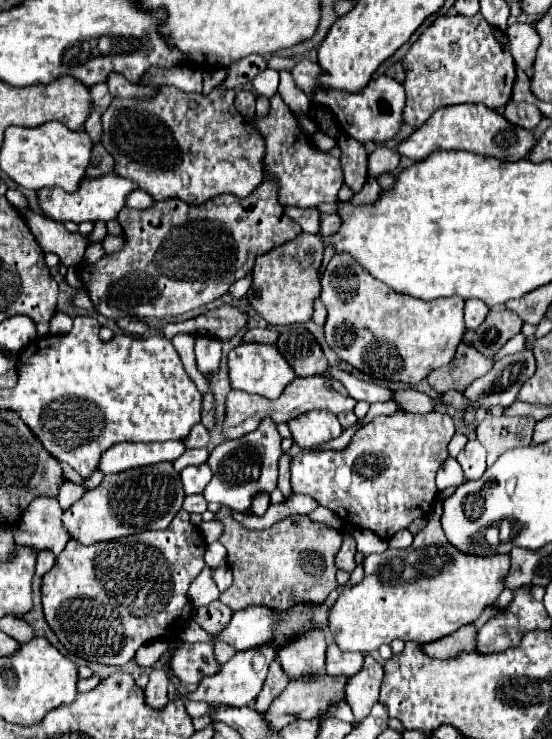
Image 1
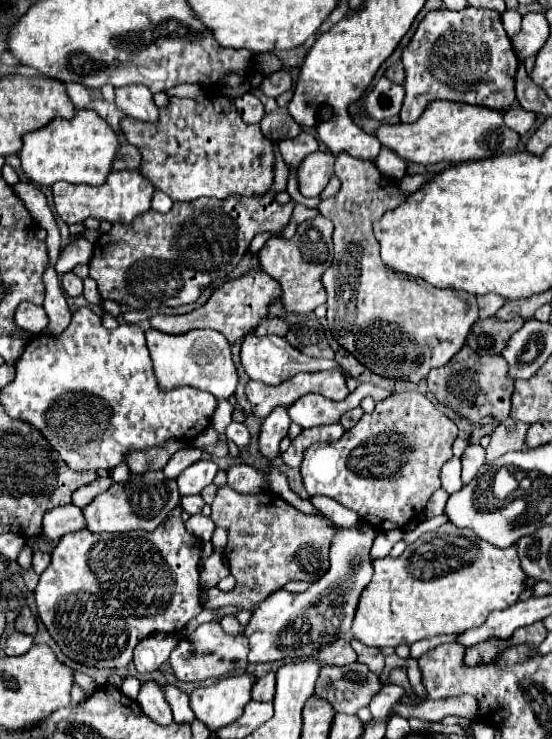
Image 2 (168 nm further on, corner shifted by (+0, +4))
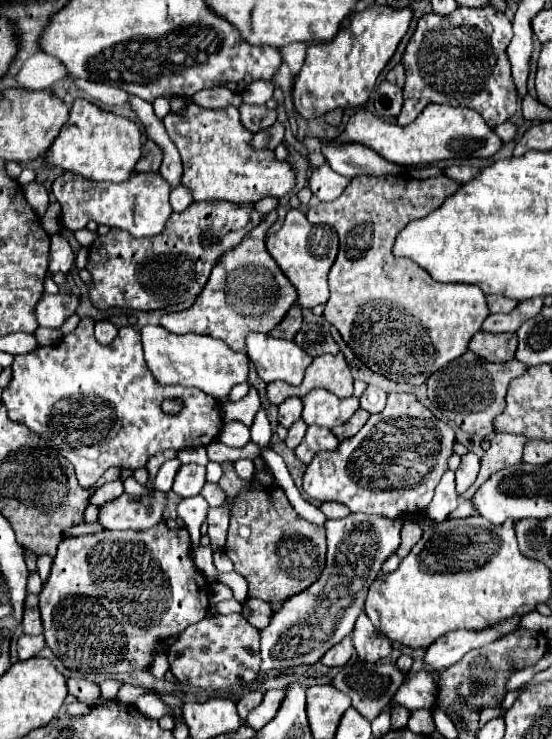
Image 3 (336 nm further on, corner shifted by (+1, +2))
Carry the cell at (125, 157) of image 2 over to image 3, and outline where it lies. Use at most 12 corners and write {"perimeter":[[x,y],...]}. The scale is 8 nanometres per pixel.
{"perimeter":[[148,142],[136,170],[158,172],[162,148]]}

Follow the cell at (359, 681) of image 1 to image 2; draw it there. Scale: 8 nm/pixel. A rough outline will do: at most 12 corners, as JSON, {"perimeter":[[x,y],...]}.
{"perimeter":[[357,640],[351,646],[357,660],[373,674],[383,672],[383,654],[379,648],[367,648]]}

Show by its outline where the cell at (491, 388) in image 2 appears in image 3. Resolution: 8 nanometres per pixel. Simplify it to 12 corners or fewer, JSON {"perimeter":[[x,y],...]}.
{"perimeter":[[470,350],[428,378],[428,398],[468,434],[492,434],[518,360]]}

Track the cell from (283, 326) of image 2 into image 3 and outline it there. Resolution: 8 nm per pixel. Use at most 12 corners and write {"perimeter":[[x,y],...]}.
{"perimeter":[[290,308],[274,332],[274,338],[294,340],[302,326],[302,308]]}

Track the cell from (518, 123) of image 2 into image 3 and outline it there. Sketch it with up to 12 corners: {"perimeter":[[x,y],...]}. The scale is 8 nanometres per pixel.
{"perimeter":[[512,122],[494,128],[502,142],[510,142],[516,136]]}

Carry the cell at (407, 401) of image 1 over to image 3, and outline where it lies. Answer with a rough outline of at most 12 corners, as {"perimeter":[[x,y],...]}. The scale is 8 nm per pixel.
{"perimeter":[[324,388],[302,398],[302,420],[324,428],[344,424],[360,406]]}

